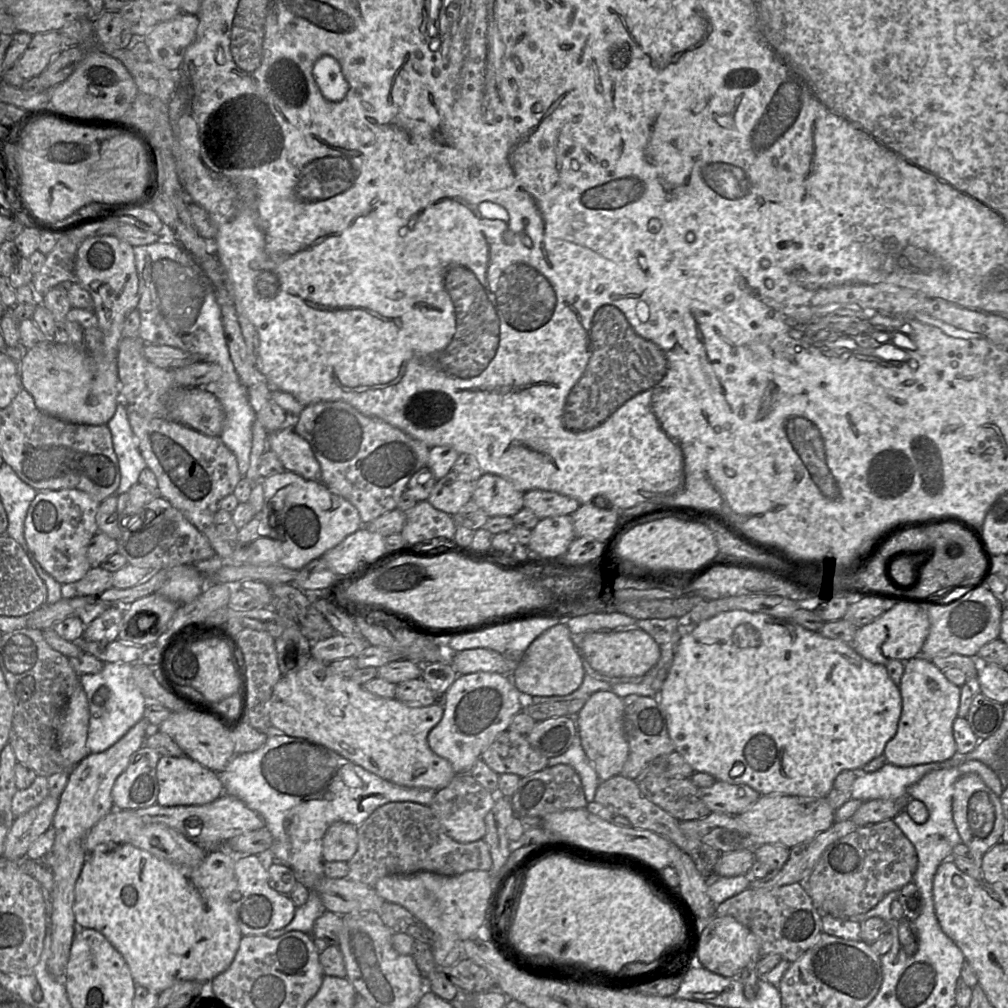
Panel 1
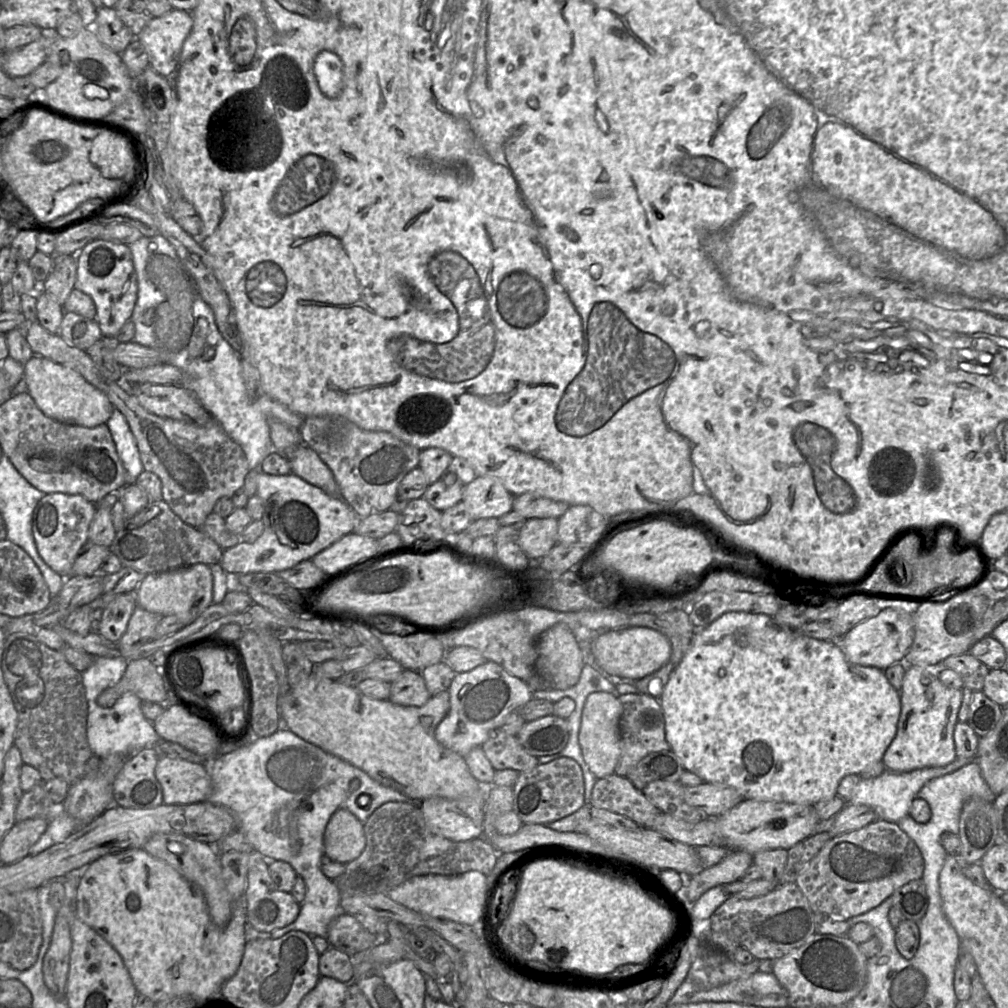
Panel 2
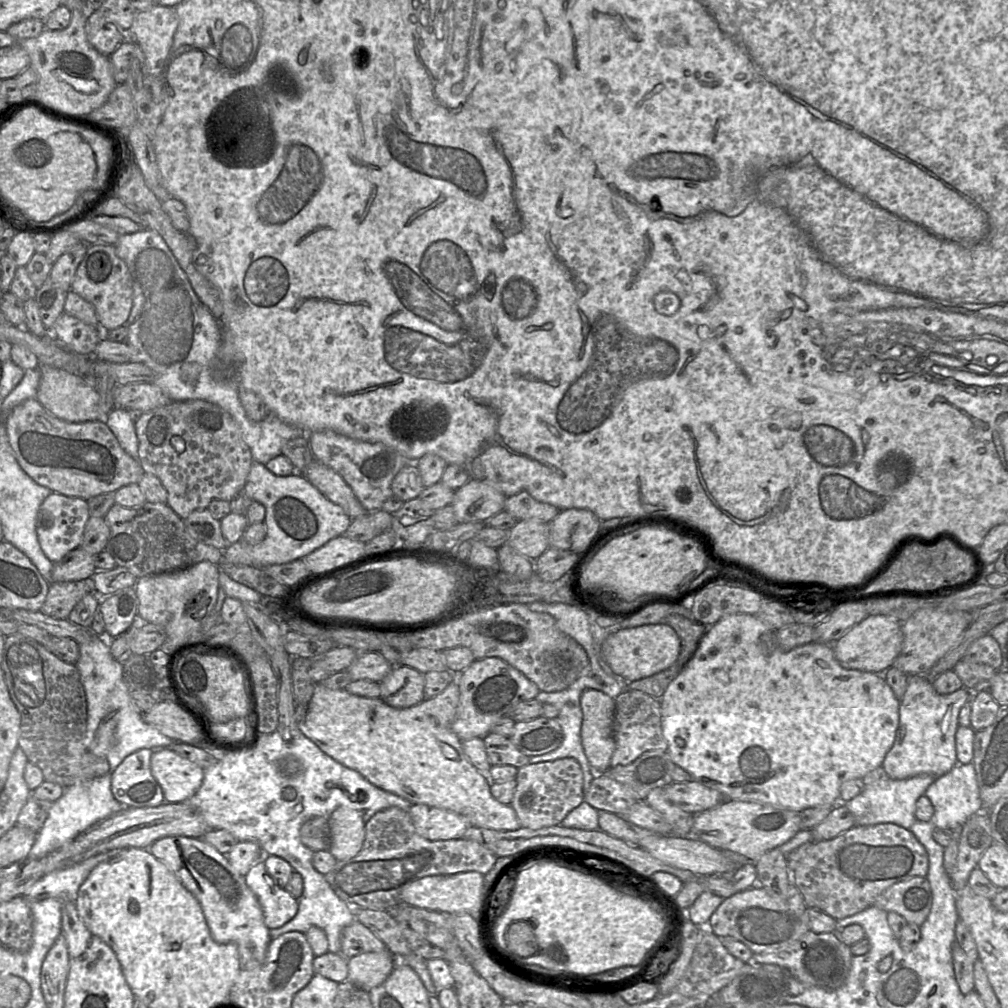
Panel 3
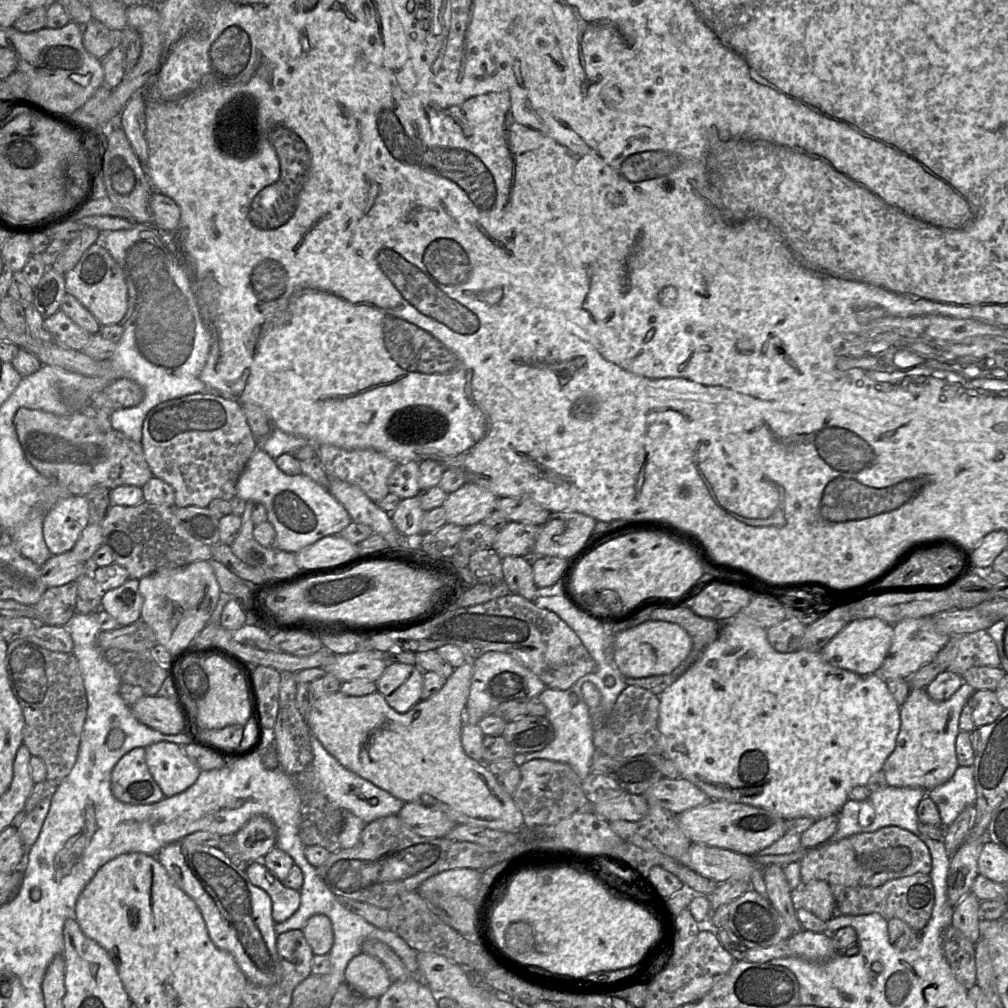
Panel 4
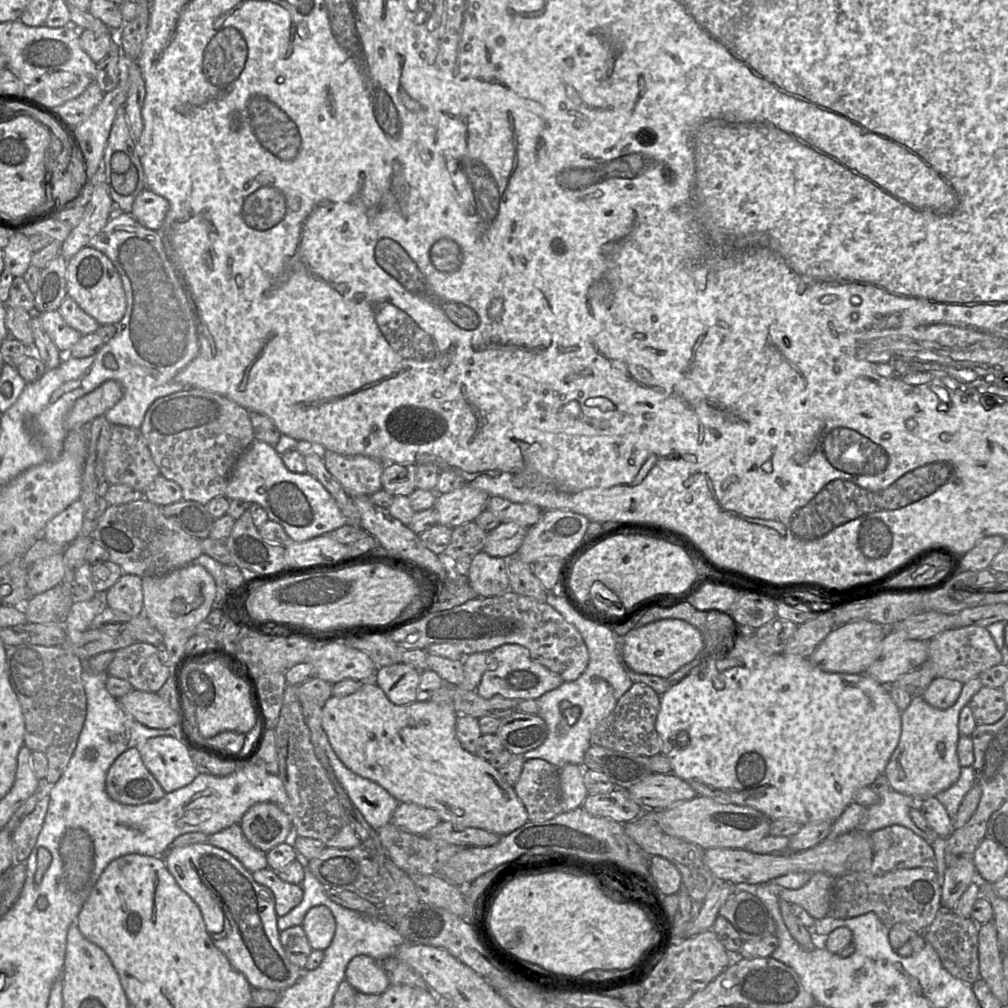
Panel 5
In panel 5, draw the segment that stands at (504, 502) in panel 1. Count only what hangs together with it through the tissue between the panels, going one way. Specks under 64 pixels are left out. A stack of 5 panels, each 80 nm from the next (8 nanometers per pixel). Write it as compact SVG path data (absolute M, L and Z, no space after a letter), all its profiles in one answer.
M469 485L446 494L438 494L434 505L438 524L455 528L473 522L486 509L489 498L485 492Z

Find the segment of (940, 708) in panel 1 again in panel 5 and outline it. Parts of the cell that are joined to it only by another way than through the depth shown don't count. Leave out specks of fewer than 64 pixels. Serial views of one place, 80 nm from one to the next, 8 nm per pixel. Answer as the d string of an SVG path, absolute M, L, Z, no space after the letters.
M978 677L970 679L963 684L955 704L945 710L932 707L922 696L912 698L907 709L901 712L900 740L884 772L892 790L911 796L914 799L922 800L928 797L935 797L938 793L948 789L957 782L961 770L957 755L957 744L960 737L958 730L960 712L982 687L982 682Z

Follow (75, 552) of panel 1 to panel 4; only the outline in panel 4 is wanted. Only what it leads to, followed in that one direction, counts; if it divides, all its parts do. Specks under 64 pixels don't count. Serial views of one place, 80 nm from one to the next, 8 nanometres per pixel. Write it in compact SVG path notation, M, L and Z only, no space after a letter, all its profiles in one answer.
M71 495L59 500L44 514L43 538L52 555L71 551L81 532L89 524L85 496Z

